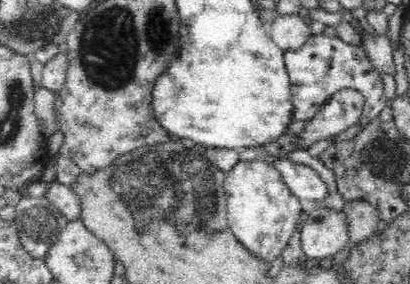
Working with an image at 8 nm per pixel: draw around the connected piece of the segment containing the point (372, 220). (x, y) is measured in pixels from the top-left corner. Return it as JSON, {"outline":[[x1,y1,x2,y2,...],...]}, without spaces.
{"outline":[[361,197,358,200,345,201,342,211,349,229,351,245,368,241,370,237,378,232,378,223,381,219,378,210]]}

